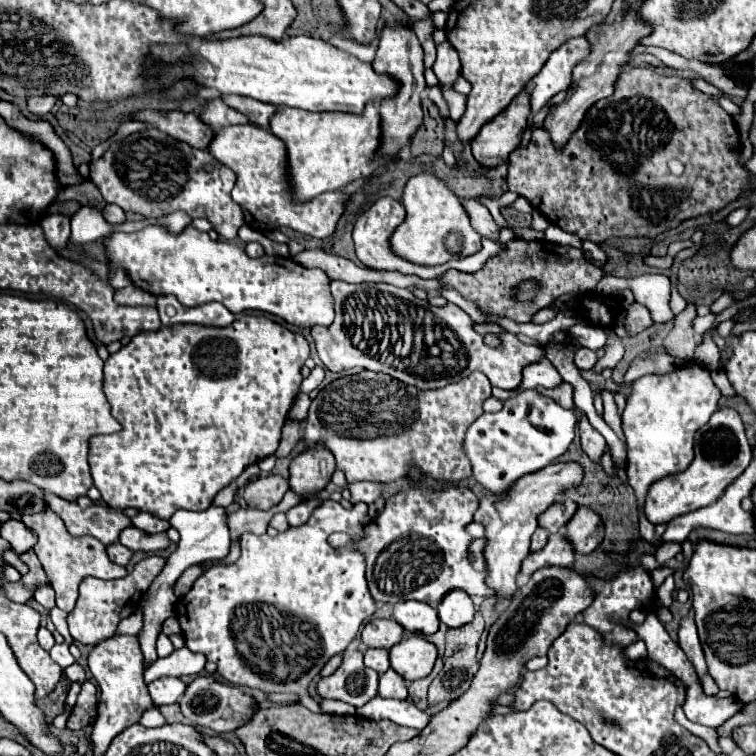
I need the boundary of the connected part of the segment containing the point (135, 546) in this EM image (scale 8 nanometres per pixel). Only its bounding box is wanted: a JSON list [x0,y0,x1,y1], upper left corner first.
[118,525,170,551]

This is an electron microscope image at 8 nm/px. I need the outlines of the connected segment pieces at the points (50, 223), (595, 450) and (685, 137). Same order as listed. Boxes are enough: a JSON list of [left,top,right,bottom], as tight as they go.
[[42,215,70,251],[578,417,606,461],[508,67,748,243]]

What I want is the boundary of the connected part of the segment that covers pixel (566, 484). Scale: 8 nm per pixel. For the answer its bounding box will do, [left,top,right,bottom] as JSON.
[474,461,584,605]

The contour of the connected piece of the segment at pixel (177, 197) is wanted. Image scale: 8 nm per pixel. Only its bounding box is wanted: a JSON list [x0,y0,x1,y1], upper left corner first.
[90,127,244,239]

